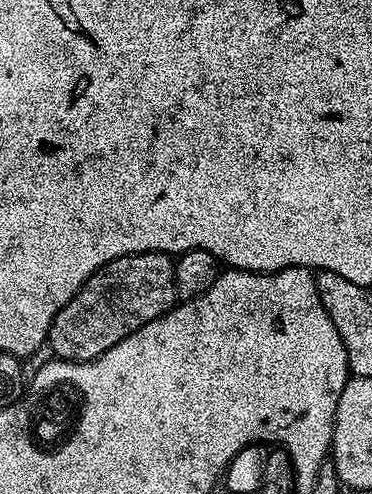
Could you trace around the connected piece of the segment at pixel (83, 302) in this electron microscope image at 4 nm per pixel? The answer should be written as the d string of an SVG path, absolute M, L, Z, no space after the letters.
M163 251L124 255L103 265L59 309L49 330L48 350L72 363L97 359L147 321L167 313L178 302L173 265L174 260Z

